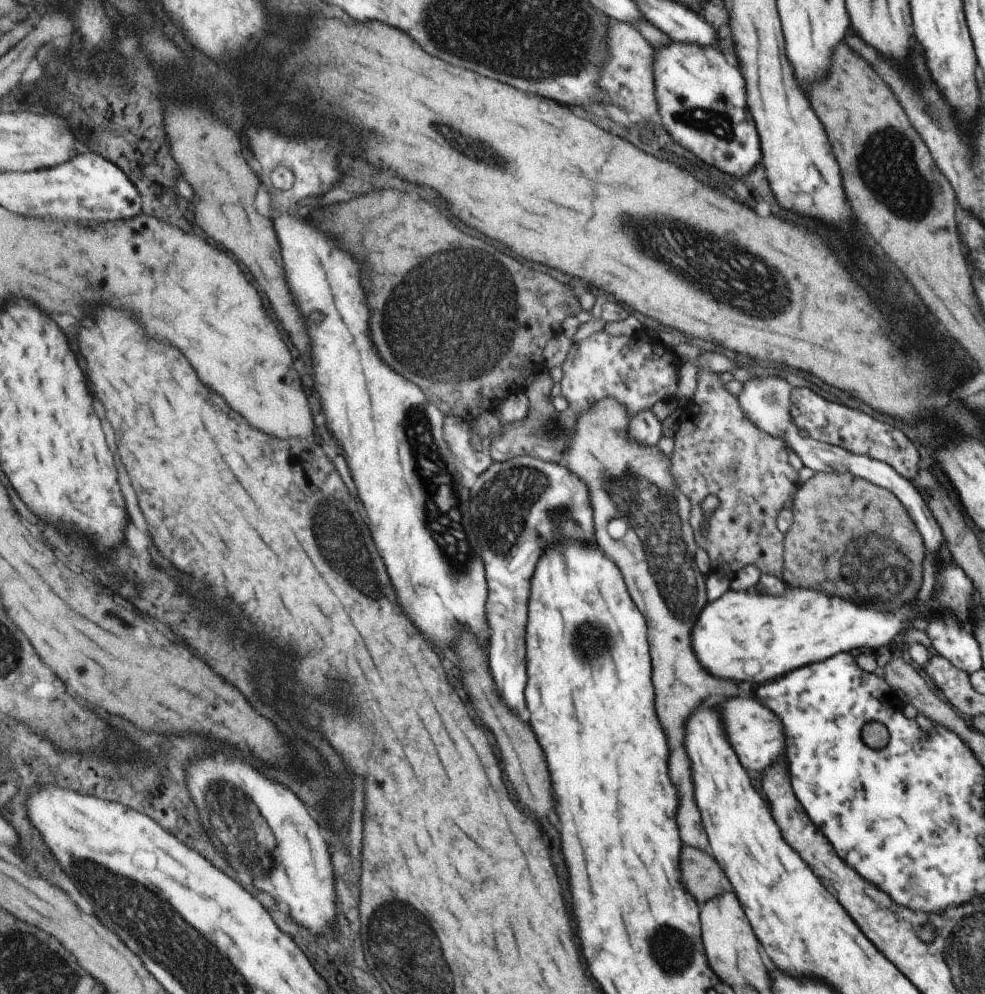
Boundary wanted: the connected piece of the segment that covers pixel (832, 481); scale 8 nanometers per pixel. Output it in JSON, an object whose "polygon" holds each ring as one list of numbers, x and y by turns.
{"polygon":[[821,473,821,500,815,500,815,494,809,490,809,481,798,488,797,494,794,494,793,502,789,506,792,512,792,524,785,533,784,550,784,570,782,582,789,587,803,587,813,589,814,591,824,592,826,595,847,599,850,603,855,601,859,606,869,605,877,606,877,610,885,608,885,611,893,611,900,607,907,607,917,598,919,586,921,586,921,562,923,562,923,543,921,534,916,529,915,523,907,513,907,508,900,502,900,499,885,488,875,486,874,483,868,483,865,479,849,473]]}

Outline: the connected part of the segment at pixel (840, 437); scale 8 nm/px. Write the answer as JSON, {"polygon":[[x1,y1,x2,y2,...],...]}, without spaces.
{"polygon":[[793,387,790,390,791,416,807,436,830,445,838,446,854,455,866,456,887,463,896,473,907,480,915,478,919,454,913,444,891,424,871,418,869,414,849,410,841,404,823,399,809,388]]}

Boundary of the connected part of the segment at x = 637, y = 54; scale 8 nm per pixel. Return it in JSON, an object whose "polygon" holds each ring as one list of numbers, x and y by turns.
{"polygon":[[609,19,607,38,608,56,599,78,607,101,625,112,637,112,641,118,653,116,658,112,651,70,653,48,635,28,623,21]]}

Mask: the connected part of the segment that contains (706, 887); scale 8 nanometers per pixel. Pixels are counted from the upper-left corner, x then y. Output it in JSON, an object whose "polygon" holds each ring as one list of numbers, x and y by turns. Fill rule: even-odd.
{"polygon":[[685,846,685,850,681,850,681,872,683,870,685,882,689,882,685,884,689,886,689,894,693,894,693,898,697,898,697,902,701,904,731,890,731,882,727,882,717,862,695,848]]}

